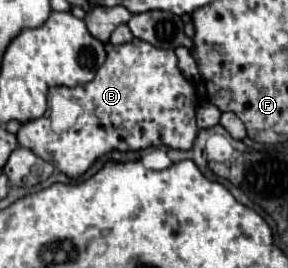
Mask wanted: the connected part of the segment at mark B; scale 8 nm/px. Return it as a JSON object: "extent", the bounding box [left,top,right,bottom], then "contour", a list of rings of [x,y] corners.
{"extent":[17,38,199,180],"contour":[[[139,38],[123,46],[111,46],[111,42],[107,42],[105,50],[107,58],[95,78],[83,86],[71,88],[71,96],[81,102],[83,108],[75,126],[57,134],[51,130],[49,116],[45,114],[21,124],[17,132],[19,146],[33,150],[51,164],[55,162],[55,168],[73,180],[111,150],[137,152],[151,146],[191,150],[199,134],[195,122],[197,94],[193,84],[177,68],[173,50],[155,48]]]}

